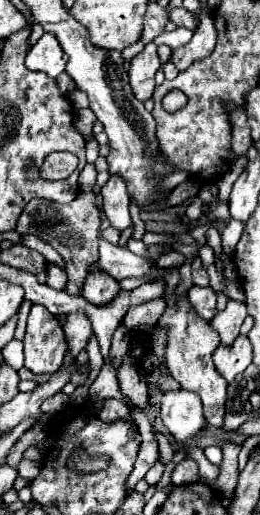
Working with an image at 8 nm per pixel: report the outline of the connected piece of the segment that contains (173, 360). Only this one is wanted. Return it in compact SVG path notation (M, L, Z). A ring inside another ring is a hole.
M172 269L166 283L170 291L166 291L166 301L168 307L162 315L162 321L158 325L168 327L168 345L166 345L166 365L172 371L172 377L180 383L182 389L192 391L200 395L202 405L204 405L204 417L210 427L222 427L224 425L224 403L226 403L226 389L228 383L222 379L222 375L216 373L216 367L212 363L212 353L218 349L220 339L218 333L210 327L208 321L198 319L194 311L190 311L190 303L186 297L176 299L172 293L178 285L178 271Z

